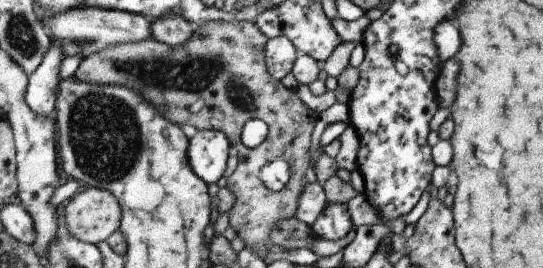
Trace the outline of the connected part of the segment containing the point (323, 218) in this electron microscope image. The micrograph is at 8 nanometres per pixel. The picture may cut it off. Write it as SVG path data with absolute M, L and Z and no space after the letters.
M328 203L318 220L311 225L317 237L328 240L342 240L354 228L347 203Z

